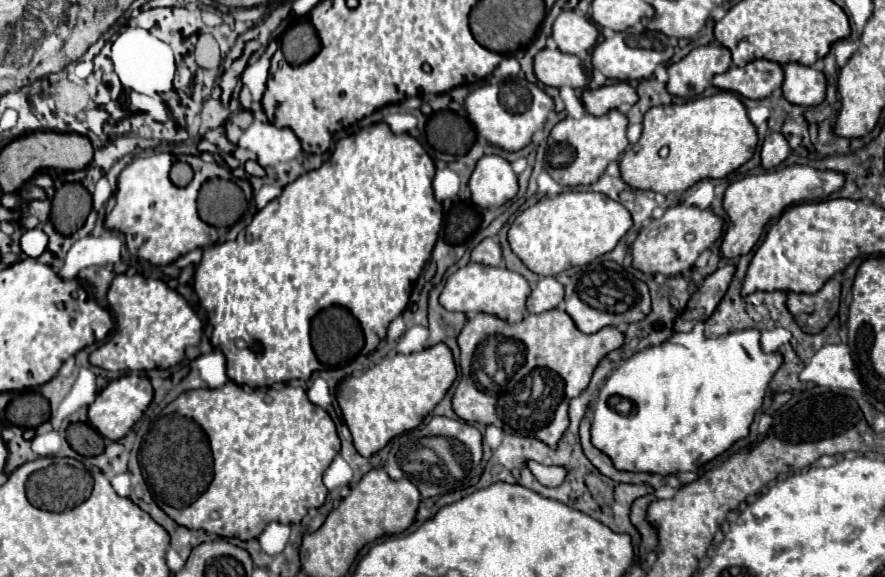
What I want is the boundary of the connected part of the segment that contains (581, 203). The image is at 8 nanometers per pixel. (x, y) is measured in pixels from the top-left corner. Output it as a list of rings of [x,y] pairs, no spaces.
[[[562,192],[544,198],[524,210],[508,230],[512,252],[536,274],[556,276],[570,266],[588,264],[616,248],[620,238],[632,228],[630,212],[602,192]]]

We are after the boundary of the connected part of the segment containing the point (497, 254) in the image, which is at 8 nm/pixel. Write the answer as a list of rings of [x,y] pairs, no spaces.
[[[486,238],[472,250],[472,262],[488,264],[488,266],[500,266],[502,264],[502,248],[496,240]]]

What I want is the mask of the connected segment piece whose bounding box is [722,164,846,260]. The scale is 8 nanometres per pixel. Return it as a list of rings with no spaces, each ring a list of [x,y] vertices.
[[[792,164],[780,170],[770,170],[764,174],[736,180],[734,184],[728,186],[724,196],[724,208],[730,216],[730,224],[722,242],[722,256],[728,260],[738,260],[742,254],[748,254],[754,248],[754,244],[760,240],[764,226],[772,220],[772,216],[782,214],[784,208],[796,202],[824,200],[830,194],[838,192],[844,186],[844,182],[846,176],[842,172],[816,170],[812,166],[800,166],[800,164]]]

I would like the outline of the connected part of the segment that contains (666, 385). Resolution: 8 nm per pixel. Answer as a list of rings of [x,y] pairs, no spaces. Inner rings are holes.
[[[740,330],[724,336],[706,336],[698,346],[686,348],[664,342],[634,352],[612,370],[598,390],[592,408],[592,444],[602,450],[618,470],[678,474],[696,472],[700,466],[726,452],[736,440],[748,436],[754,414],[762,406],[768,382],[782,364],[782,354],[764,354],[758,330]]]

